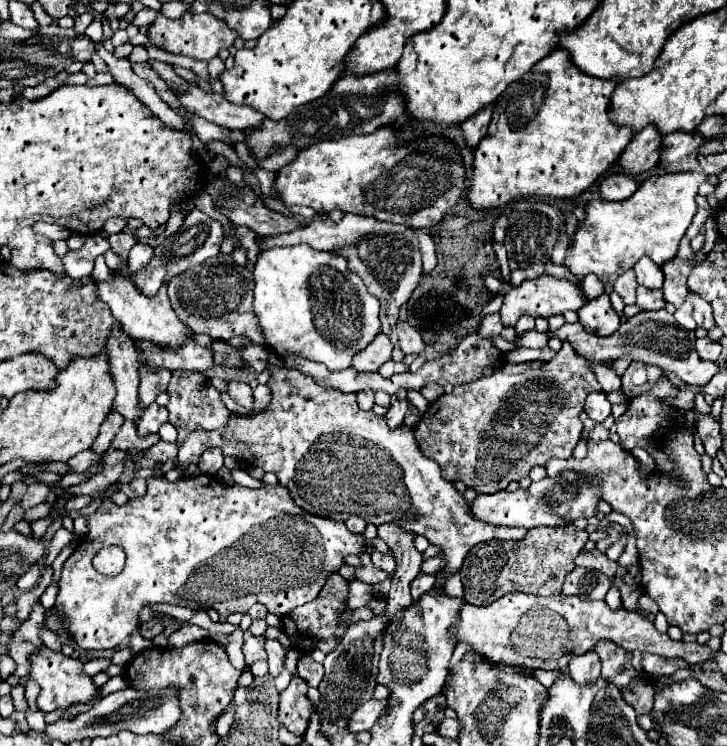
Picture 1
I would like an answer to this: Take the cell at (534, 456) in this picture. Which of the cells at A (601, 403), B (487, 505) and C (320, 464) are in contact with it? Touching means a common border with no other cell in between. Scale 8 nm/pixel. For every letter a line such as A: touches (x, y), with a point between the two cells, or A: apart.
A: touches (586, 397)
B: touches (492, 492)
C: touches (430, 458)

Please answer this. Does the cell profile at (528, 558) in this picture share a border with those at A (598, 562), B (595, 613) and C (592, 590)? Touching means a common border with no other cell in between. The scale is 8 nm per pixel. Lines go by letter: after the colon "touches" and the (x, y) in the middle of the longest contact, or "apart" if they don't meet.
A: touches (575, 557)
B: touches (513, 592)
C: touches (564, 579)

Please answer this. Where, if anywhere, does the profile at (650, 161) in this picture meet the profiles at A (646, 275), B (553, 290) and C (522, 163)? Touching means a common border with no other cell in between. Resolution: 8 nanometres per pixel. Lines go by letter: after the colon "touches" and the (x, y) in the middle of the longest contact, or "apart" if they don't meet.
A: apart
B: apart
C: touches (625, 145)

